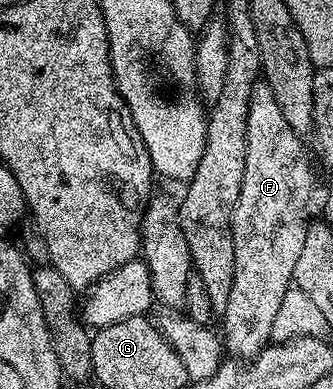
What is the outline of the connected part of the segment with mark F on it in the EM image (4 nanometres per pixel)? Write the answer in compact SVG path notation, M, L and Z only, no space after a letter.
M261 80L256 83L254 92L250 96L250 112L246 120L246 170L242 172L242 192L238 192L238 204L234 204L232 213L232 239L234 240L234 284L230 284L230 300L226 300L226 312L222 315L224 330L222 329L222 341L225 351L233 359L251 360L264 350L265 346L272 342L272 329L274 328L274 316L282 305L282 296L293 285L292 273L294 264L298 264L298 256L302 256L302 244L306 244L306 232L308 222L304 213L308 210L308 201L312 198L312 168L308 164L308 158L304 155L304 146L301 135L286 124L286 116L282 116L282 108L278 108L278 100L274 100L274 92L270 92L267 82Z

